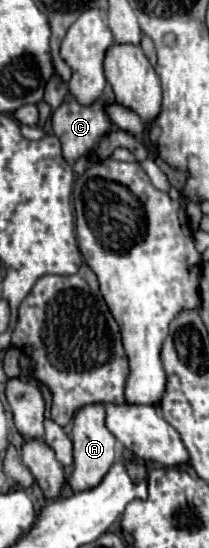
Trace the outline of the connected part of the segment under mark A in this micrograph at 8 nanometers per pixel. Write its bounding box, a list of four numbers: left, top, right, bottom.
[68,404,116,492]

